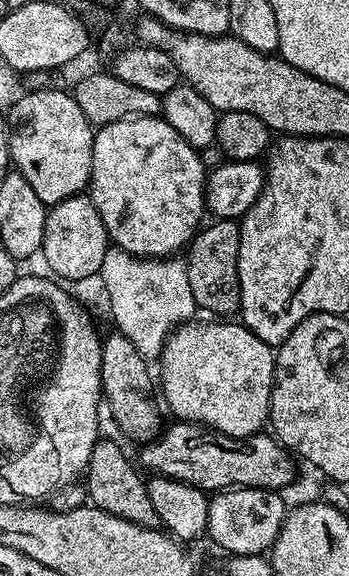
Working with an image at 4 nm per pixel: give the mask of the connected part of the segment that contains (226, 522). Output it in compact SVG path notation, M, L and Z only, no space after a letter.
M234 487L215 492L208 501L207 538L212 538L229 556L263 556L284 524L286 506L282 496L280 491L267 491L261 487Z

